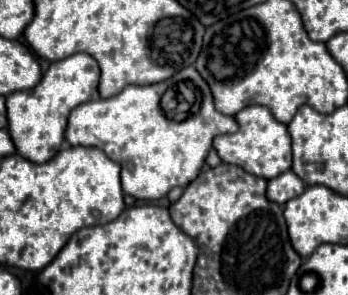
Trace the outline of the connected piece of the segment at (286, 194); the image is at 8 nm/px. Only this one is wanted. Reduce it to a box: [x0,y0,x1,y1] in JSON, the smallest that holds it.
[267,171,305,205]

